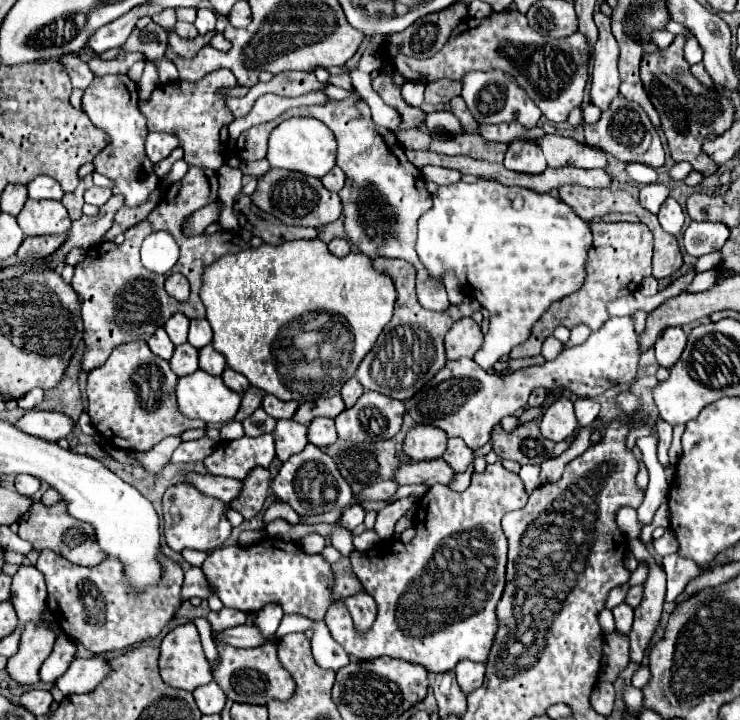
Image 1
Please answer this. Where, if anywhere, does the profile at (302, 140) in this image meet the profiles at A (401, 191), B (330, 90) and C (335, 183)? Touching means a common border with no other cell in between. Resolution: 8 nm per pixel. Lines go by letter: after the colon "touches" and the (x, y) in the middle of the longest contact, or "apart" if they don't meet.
A: touches (311, 117)
B: apart
C: touches (329, 171)

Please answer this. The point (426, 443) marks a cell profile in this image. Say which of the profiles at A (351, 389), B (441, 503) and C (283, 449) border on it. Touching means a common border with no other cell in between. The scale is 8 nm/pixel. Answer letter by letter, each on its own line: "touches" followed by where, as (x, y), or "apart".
A: apart
B: apart
C: apart

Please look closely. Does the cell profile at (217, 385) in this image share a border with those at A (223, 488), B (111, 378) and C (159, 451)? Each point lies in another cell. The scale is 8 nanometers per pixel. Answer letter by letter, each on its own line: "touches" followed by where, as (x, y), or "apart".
A: apart
B: touches (179, 408)
C: apart

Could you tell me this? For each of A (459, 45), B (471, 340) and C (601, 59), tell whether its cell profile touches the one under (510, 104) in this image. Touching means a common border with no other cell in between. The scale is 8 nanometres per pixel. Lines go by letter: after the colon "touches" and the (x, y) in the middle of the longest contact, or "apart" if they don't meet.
A: touches (513, 79)
B: apart
C: apart

